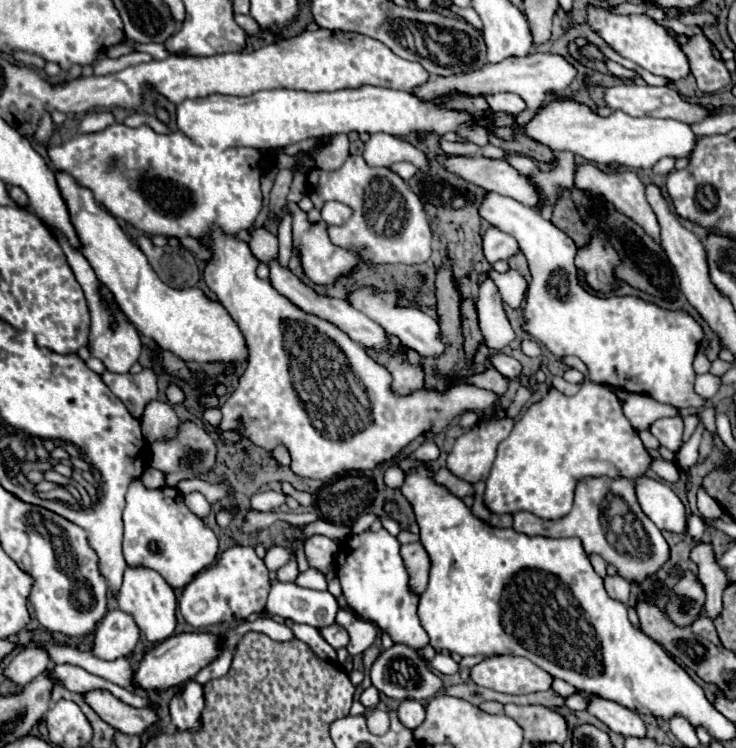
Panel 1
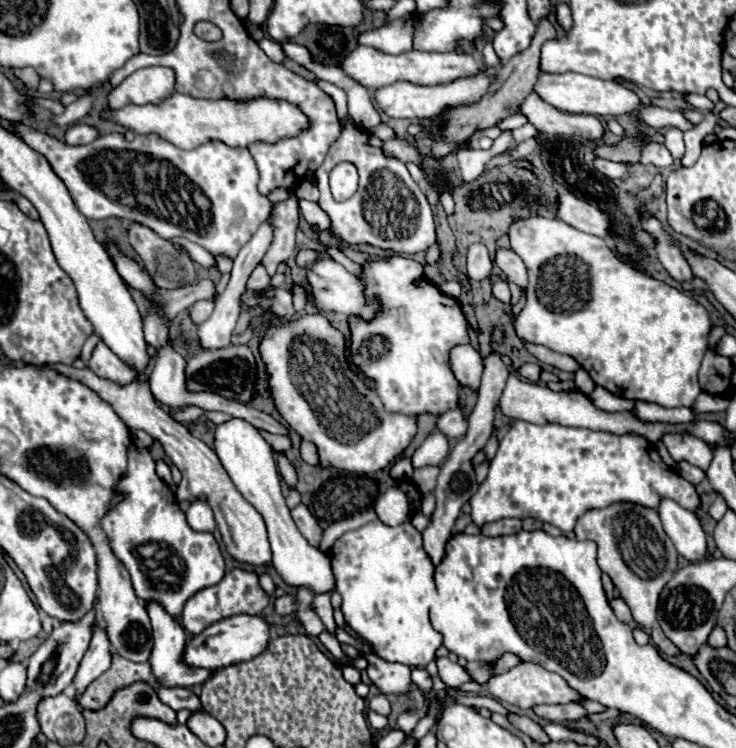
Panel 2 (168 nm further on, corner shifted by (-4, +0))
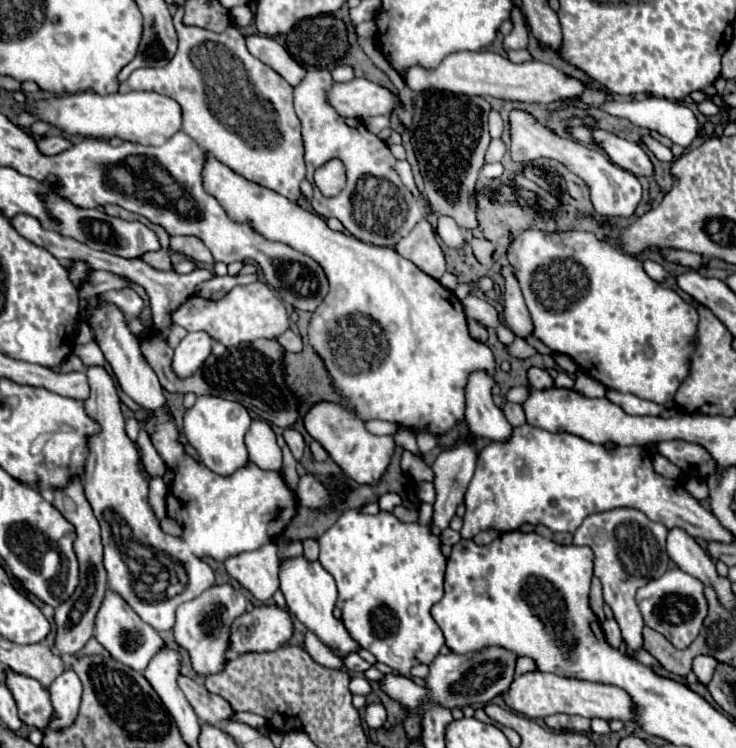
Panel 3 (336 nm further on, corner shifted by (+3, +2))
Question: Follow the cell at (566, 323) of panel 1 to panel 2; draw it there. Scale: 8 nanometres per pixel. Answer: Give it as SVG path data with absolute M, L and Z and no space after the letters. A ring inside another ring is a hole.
M536 216L536 218L528 218L528 220L518 220L510 226L510 248L522 258L522 262L526 264L526 270L528 270L528 288L526 288L526 306L522 308L520 316L516 318L516 334L532 344L542 344L554 352L560 352L560 354L568 354L572 356L590 376L592 380L610 390L612 394L616 396L624 396L624 398L630 398L630 400L644 400L644 402L654 402L654 404L660 404L664 408L674 408L674 406L692 406L696 396L702 392L700 390L700 384L698 384L698 368L700 368L700 362L706 354L706 348L708 348L708 334L710 334L710 328L712 328L712 322L710 322L710 316L706 312L706 308L702 304L698 304L692 296L668 286L666 282L662 280L656 280L652 278L648 272L636 268L634 264L628 264L624 260L620 260L606 244L602 238L598 236L592 236L592 234L586 234L586 232L580 232L576 228L572 228L570 224L558 220L558 218L542 218L542 216Z

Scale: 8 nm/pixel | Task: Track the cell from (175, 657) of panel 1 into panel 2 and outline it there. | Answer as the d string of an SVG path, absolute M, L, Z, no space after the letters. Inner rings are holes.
M248 614L230 616L230 618L216 622L210 628L206 628L202 634L190 638L186 644L184 662L190 666L200 666L200 668L208 668L208 670L224 668L224 666L230 666L236 662L252 660L254 656L258 656L260 652L266 650L268 640L270 640L270 624L262 616L248 616Z

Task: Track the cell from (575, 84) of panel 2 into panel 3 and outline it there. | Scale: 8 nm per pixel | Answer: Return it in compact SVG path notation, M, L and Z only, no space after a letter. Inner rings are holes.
M453 52L441 60L441 64L433 70L427 70L423 66L409 66L401 72L403 82L415 90L445 90L453 94L465 94L465 96L491 96L491 98L503 98L511 102L539 102L549 104L555 100L569 100L569 98L581 98L585 94L585 84L545 62L529 60L523 64L513 64L511 60L493 54L493 52Z

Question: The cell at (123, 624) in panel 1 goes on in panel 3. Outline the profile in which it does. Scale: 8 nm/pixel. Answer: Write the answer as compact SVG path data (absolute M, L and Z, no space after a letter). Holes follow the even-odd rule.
M65 670L61 676L53 680L53 684L49 686L49 694L53 700L55 718L43 732L67 728L75 720L81 700L81 680L73 670Z

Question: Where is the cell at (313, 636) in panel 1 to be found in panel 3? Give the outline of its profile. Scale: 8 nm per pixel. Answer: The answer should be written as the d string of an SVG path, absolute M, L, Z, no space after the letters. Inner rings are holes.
M353 676L349 682L349 688L353 694L363 694L363 696L367 696L371 692L371 686L363 676Z

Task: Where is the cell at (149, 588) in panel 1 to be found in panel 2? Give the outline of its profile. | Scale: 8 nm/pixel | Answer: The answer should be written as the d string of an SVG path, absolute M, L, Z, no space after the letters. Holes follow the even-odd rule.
M148 602L146 610L148 610L148 616L152 620L152 628L154 628L154 648L152 648L152 656L150 656L150 666L152 666L154 680L164 688L186 688L186 686L206 682L212 674L210 670L186 668L186 664L182 660L184 658L184 644L188 642L184 628L156 602Z

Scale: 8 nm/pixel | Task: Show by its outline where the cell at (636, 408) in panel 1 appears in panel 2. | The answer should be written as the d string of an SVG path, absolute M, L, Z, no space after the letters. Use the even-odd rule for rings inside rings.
M636 402L636 414L644 422L692 422L694 414L690 408L662 408L650 402Z

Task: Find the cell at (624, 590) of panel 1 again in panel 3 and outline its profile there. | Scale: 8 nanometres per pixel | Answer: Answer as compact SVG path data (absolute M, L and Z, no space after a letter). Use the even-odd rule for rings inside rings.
M609 618L603 622L603 632L605 632L605 638L611 646L619 648L619 650L625 650L625 640L621 636L621 630L619 630L619 624L615 618Z

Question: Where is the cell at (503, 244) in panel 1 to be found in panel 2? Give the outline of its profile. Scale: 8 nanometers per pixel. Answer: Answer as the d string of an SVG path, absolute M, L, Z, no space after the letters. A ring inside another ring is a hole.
M498 250L496 252L496 264L506 274L506 278L510 282L518 284L520 290L526 290L526 286L528 286L526 266L524 266L524 262L520 260L520 256L514 250Z

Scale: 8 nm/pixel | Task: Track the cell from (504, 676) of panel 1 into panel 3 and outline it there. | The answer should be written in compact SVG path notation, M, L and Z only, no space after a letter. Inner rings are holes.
M539 670L533 672L525 672L521 676L515 676L515 680L511 682L509 690L503 692L503 700L509 708L513 708L515 712L527 716L527 718L545 718L549 714L579 714L585 718L619 718L619 720L633 720L633 704L629 694L625 694L625 690L617 688L617 686L609 686L609 684L593 684L593 682L585 682L585 680L575 680L575 678L565 678L565 676L557 676L557 674L545 674Z

